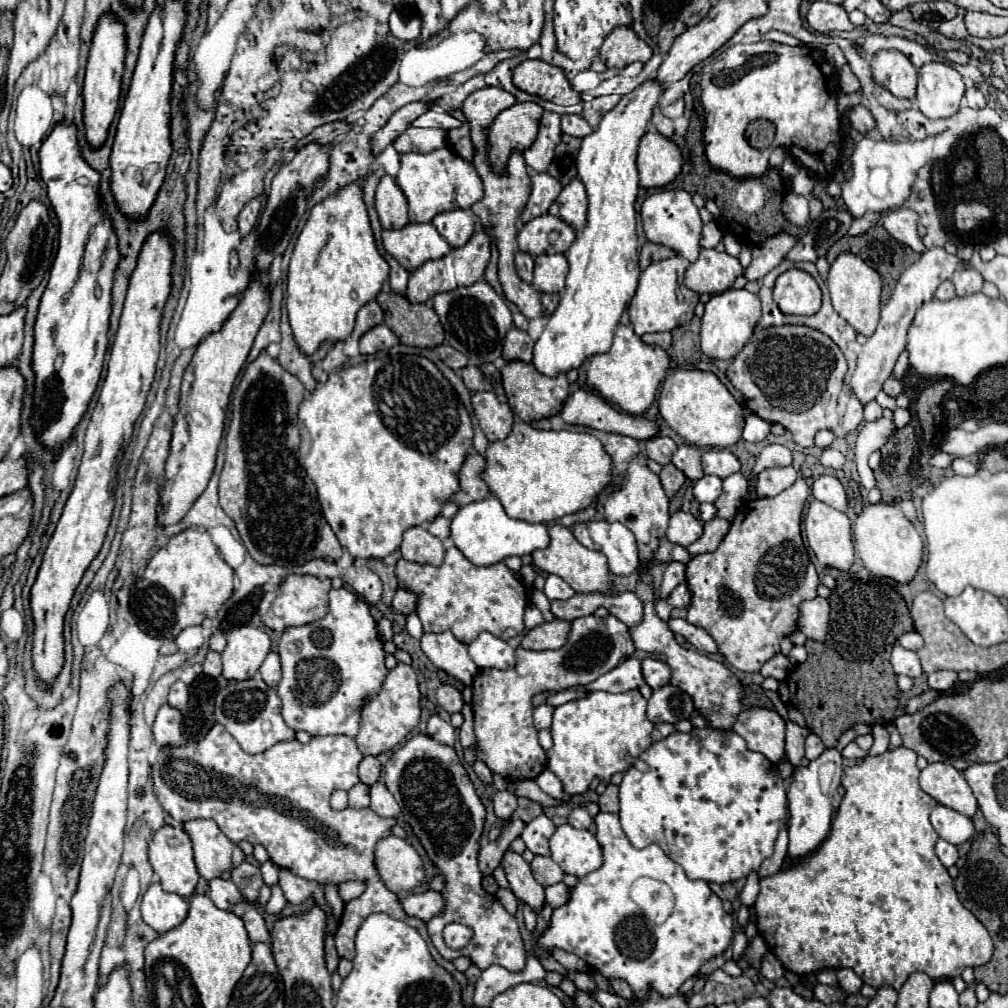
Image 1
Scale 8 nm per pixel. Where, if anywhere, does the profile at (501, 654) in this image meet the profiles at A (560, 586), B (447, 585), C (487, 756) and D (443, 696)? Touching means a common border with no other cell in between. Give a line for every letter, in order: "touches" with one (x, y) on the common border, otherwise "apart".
A: apart
B: touches (490, 633)
C: touches (503, 669)
D: apart

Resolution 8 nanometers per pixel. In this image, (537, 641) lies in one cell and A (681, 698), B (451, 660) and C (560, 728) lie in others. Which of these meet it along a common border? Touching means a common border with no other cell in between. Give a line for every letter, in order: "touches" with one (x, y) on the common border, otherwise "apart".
A: apart
B: apart
C: apart

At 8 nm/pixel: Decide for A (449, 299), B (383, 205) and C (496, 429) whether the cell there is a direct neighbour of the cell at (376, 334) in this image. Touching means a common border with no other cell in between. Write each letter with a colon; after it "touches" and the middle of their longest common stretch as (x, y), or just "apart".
A: apart
B: apart
C: apart

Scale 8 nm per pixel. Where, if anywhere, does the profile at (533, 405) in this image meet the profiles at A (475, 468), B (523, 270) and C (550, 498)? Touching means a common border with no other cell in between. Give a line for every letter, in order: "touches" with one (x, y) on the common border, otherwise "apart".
A: apart
B: apart
C: touches (522, 421)

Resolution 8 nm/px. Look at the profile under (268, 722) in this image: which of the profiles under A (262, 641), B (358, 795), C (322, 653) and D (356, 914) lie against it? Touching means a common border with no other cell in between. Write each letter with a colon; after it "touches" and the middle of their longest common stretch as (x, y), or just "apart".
A: touches (244, 679)
B: apart
C: touches (281, 713)
D: touches (240, 745)

